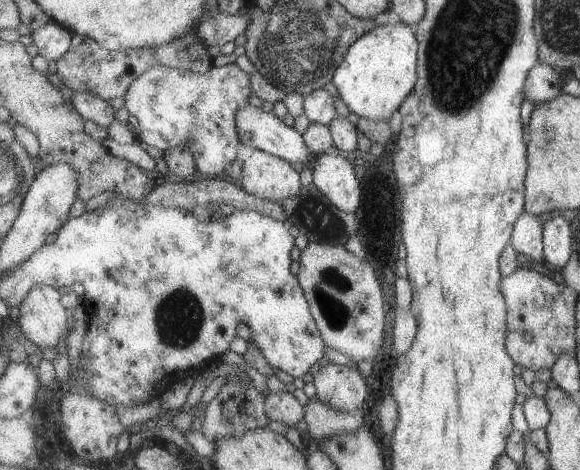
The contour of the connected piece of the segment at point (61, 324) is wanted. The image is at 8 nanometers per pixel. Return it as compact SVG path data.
M38 286L30 292L30 295L19 307L21 317L18 319L22 333L36 346L40 348L55 348L60 338L66 338L68 330L68 318L70 310L64 308L62 304L62 294L52 286Z

